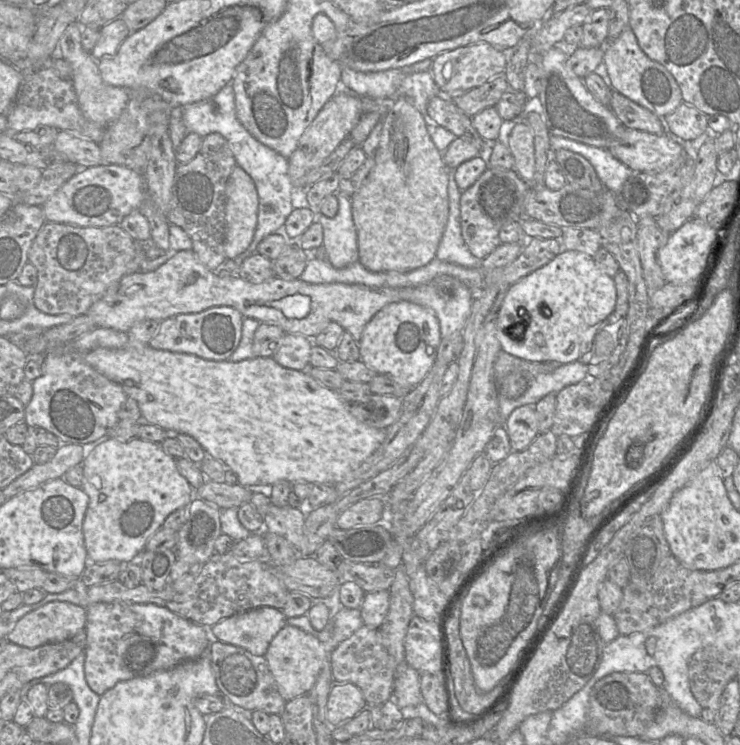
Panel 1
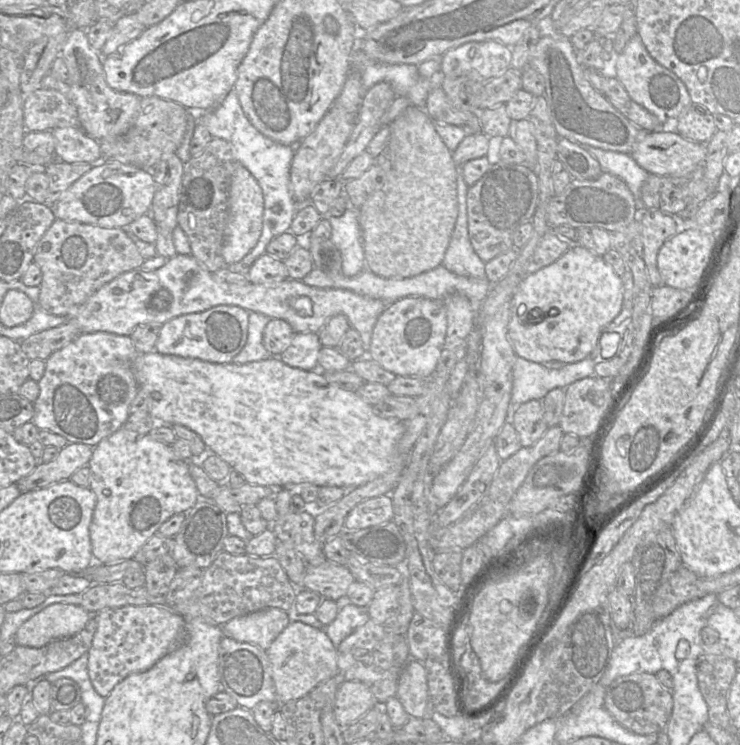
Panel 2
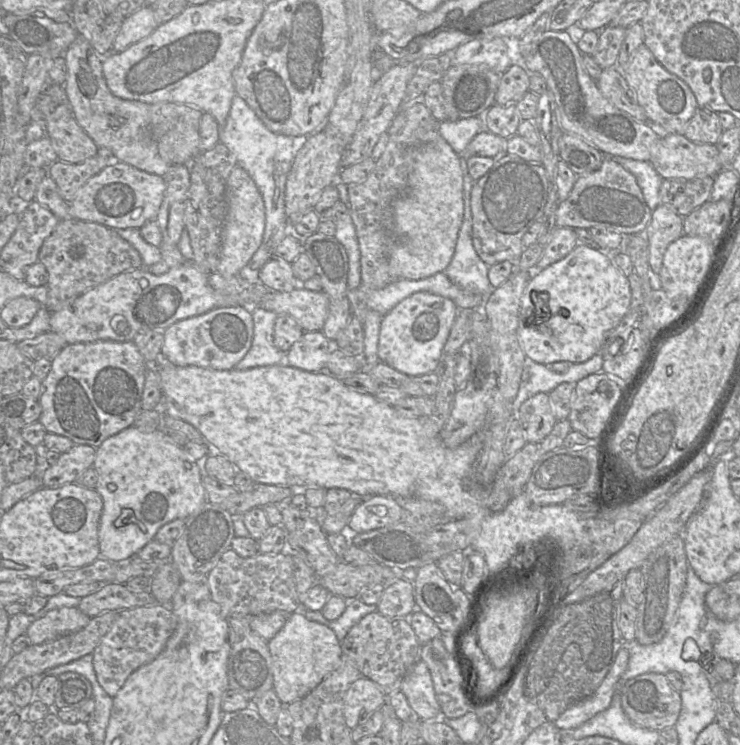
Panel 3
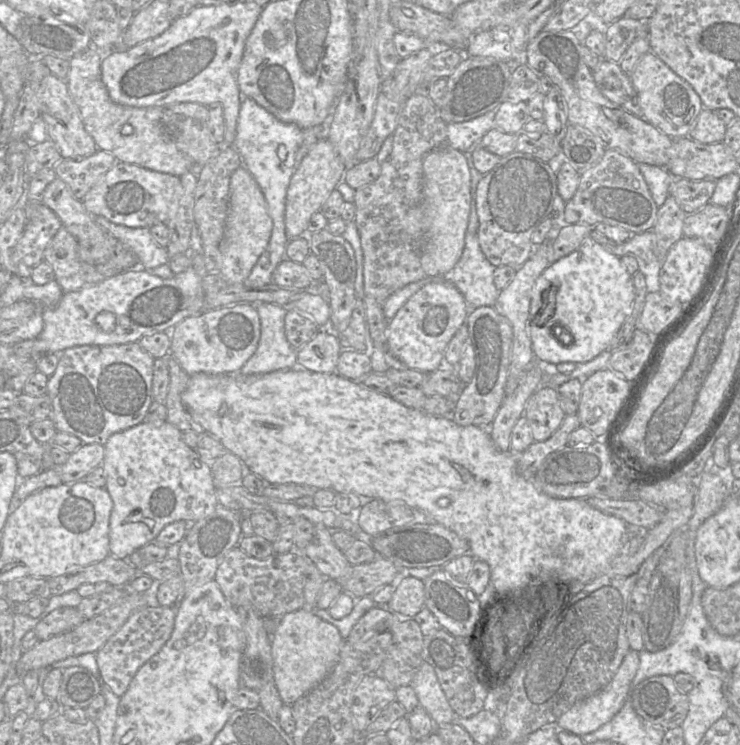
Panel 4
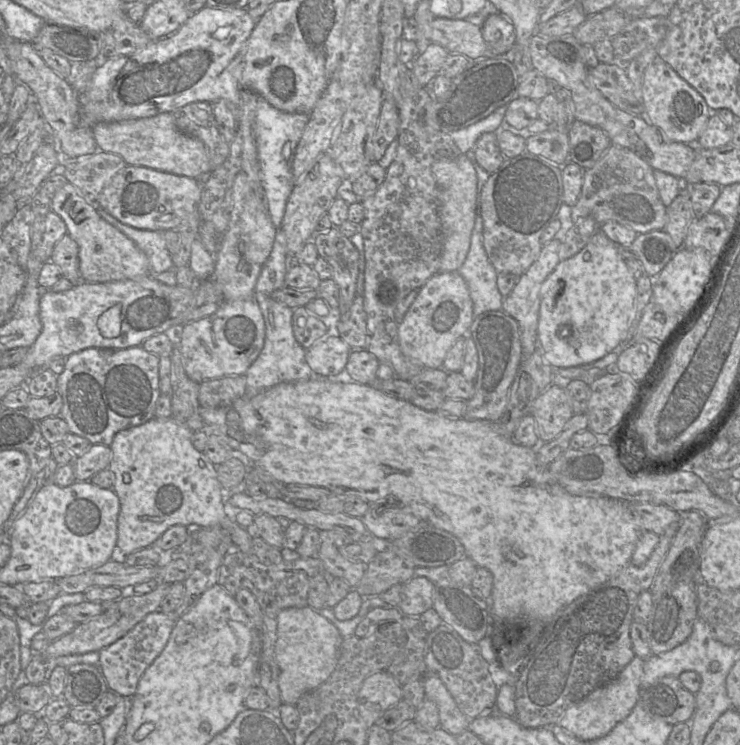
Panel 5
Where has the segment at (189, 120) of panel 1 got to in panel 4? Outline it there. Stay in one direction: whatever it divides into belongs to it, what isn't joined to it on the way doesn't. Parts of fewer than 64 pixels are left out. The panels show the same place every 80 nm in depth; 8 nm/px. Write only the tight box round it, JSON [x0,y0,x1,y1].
[233,98,303,287]

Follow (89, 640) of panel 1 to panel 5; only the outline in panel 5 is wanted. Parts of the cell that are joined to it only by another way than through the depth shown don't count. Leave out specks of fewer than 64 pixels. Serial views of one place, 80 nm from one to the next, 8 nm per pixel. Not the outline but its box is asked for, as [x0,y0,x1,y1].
[99,610,176,697]

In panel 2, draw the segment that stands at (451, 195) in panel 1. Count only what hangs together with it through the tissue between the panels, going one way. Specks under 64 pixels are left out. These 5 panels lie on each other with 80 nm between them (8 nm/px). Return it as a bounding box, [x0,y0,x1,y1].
[441,166,486,278]

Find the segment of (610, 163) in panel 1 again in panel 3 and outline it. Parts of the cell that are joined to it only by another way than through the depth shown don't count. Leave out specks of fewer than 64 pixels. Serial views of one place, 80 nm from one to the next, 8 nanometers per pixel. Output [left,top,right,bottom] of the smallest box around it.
[611,156,663,211]

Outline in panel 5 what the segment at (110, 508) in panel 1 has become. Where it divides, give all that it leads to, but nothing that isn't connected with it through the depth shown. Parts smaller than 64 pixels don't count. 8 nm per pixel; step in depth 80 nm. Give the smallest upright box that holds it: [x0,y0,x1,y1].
[108,416,253,557]

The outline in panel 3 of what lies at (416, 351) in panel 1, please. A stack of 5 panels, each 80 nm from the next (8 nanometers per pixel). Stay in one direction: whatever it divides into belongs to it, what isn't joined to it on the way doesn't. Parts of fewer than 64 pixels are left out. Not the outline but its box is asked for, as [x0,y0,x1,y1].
[377,292,457,376]

